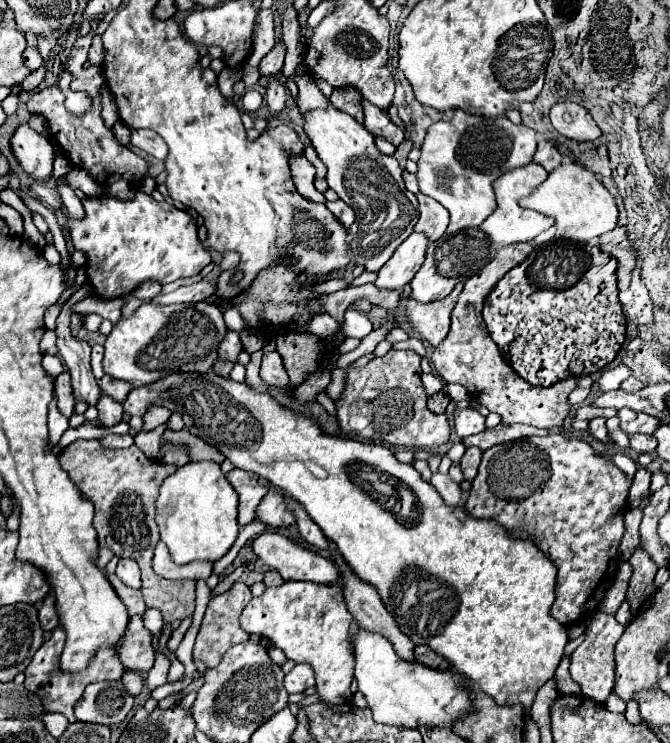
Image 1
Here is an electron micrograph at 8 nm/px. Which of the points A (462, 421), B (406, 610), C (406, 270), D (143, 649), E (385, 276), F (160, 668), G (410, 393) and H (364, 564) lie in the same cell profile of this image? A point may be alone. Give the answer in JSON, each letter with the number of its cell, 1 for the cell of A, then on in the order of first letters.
{"A":1,"B":2,"C":3,"D":4,"E":3,"F":5,"G":6,"H":2}

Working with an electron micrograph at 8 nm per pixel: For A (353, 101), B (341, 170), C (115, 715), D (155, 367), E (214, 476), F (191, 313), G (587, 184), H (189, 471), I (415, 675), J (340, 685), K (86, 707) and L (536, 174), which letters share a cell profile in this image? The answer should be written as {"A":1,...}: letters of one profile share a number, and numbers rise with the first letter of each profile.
{"A":1,"B":2,"C":3,"D":4,"E":5,"F":4,"G":6,"H":5,"I":7,"J":8,"K":3,"L":9}

